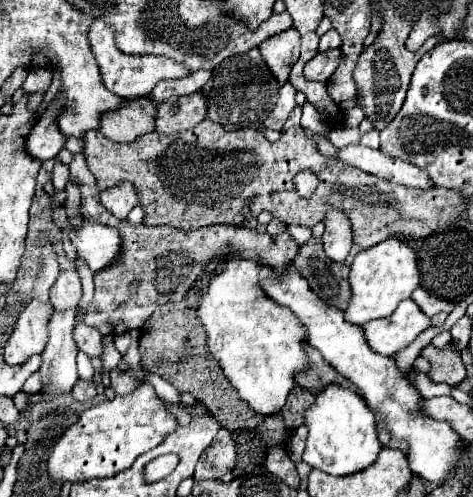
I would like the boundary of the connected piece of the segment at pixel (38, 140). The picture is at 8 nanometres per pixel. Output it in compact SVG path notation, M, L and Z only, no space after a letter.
M56 97L48 109L44 111L44 115L38 119L38 123L34 125L32 133L26 139L26 151L28 155L32 155L34 159L46 161L46 159L54 159L66 143L66 135L60 133L58 125L56 125L56 115L62 113L62 99L64 97Z

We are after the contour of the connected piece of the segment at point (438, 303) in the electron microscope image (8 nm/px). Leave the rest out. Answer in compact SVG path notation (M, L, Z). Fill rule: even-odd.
M418 287L414 293L412 293L412 299L420 305L420 309L432 317L440 311L444 313L452 313L452 309L456 307L456 301L444 301L444 299L438 299L438 297L432 297L430 293L426 293L422 287Z

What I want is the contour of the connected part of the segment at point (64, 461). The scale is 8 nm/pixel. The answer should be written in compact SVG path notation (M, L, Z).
M142 383L132 395L118 395L112 401L104 401L100 405L94 405L86 409L80 419L64 431L64 435L56 441L52 455L48 459L48 475L56 481L88 481L92 477L114 477L114 473L122 473L124 469L130 469L132 463L146 451L154 449L164 441L164 437L172 431L176 431L178 421L168 411L166 403L154 393L154 387L148 383Z

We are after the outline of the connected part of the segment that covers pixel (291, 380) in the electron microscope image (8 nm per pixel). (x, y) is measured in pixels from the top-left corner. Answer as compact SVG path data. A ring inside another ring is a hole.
M232 253L224 259L222 271L210 277L208 289L202 295L198 303L200 309L196 313L206 331L206 345L210 349L210 355L218 361L222 373L238 391L240 399L258 415L278 413L284 407L288 393L296 385L296 373L308 369L308 357L304 357L304 347L302 347L308 339L304 325L300 325L300 319L288 307L282 307L270 297L266 297L264 289L260 287L260 281L272 275L274 273L262 267L260 263L252 259L240 259L236 253Z

